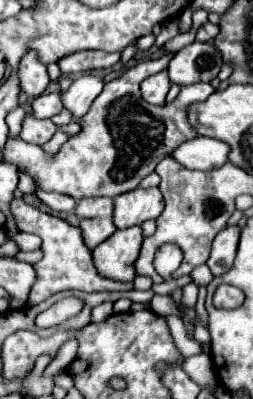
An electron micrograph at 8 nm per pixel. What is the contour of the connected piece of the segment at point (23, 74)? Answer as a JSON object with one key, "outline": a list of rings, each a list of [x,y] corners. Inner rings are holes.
{"outline":[[[27,51],[27,55],[21,57],[17,75],[21,89],[31,97],[39,97],[51,81],[47,75],[47,67],[37,59],[35,51]]]}

